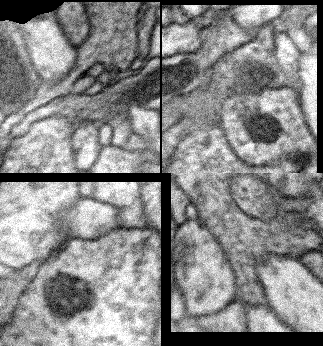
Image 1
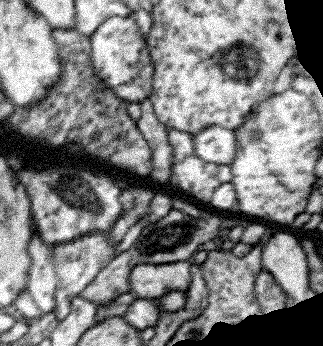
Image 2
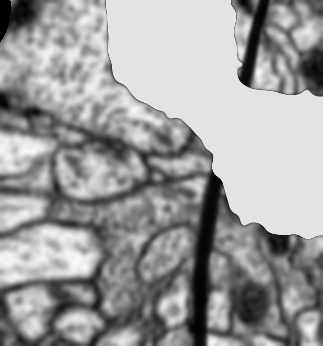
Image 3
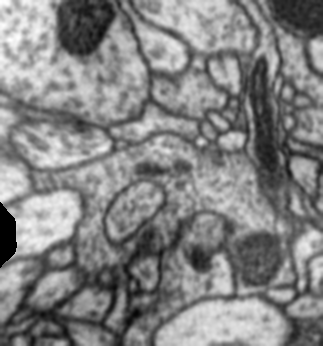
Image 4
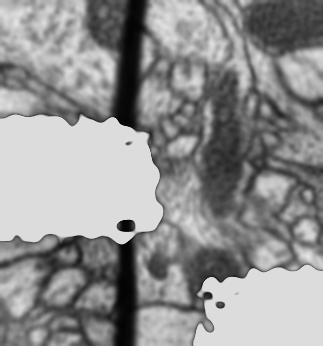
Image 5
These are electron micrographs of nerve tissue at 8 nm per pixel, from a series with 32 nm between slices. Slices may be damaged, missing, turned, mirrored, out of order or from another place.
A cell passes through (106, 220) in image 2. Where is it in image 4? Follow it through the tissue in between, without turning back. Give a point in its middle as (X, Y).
(197, 268)

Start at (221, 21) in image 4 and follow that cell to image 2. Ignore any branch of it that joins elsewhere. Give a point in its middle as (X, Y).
(273, 176)

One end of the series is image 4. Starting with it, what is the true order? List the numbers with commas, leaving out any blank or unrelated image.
4, 5, 3, 1, 2

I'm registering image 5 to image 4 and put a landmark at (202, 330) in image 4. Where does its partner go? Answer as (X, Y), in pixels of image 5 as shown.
(153, 334)

